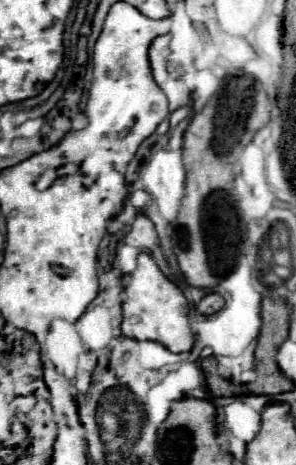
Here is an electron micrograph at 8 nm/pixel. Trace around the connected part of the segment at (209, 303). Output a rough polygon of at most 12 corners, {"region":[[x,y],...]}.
{"region":[[208,294],[200,300],[200,314],[214,314],[224,306],[220,294]]}

